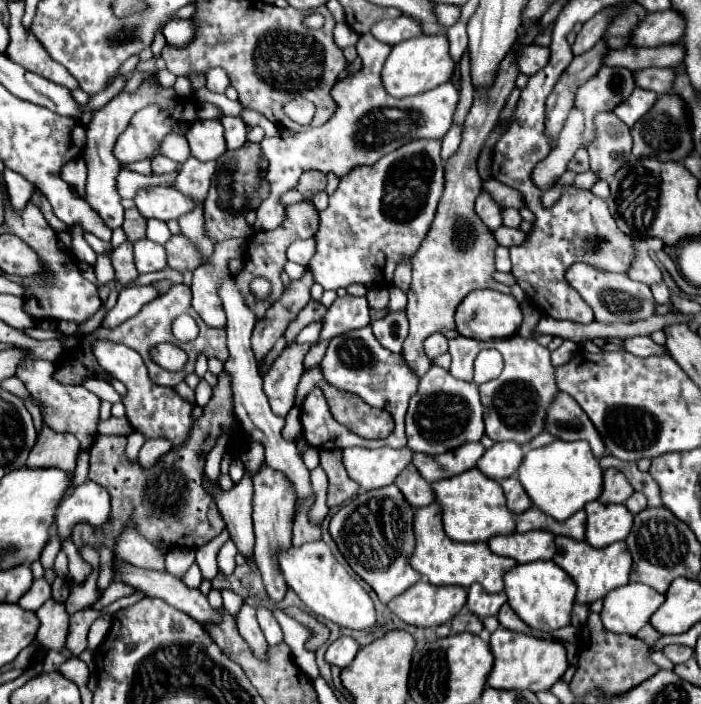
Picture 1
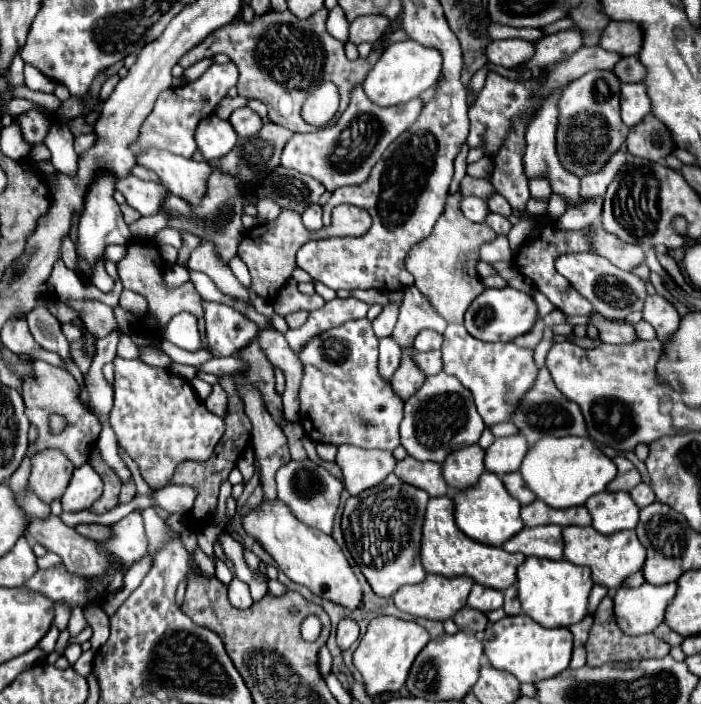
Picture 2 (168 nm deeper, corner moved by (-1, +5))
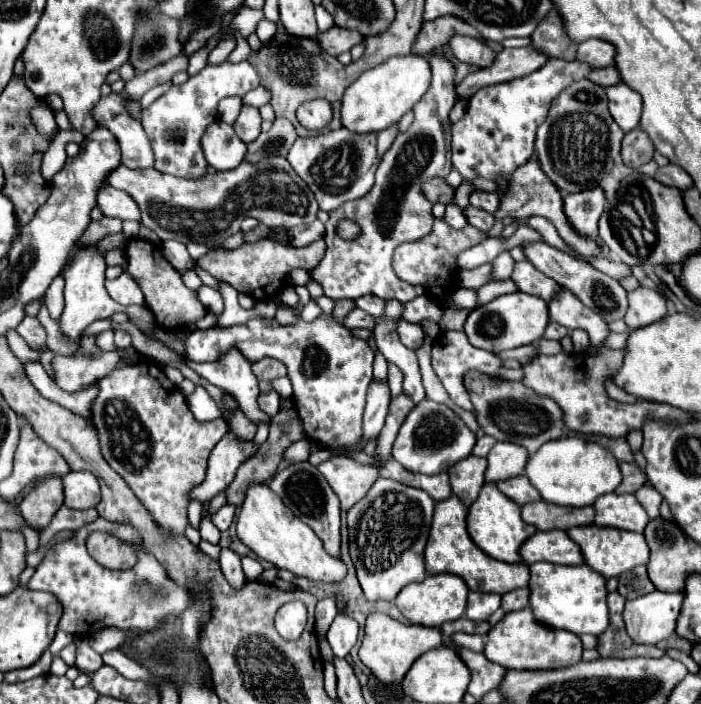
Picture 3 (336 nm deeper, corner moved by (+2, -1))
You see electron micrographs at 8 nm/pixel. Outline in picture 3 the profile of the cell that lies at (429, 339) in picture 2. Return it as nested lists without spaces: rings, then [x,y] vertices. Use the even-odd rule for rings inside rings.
[[[399,321],[399,337],[401,337],[403,345],[409,349],[419,349],[425,341],[423,329],[419,325],[407,323],[407,321]]]

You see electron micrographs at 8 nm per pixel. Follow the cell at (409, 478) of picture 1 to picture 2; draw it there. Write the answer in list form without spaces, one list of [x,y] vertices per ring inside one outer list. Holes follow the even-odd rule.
[[[406,457],[396,463],[394,473],[402,481],[406,481],[418,489],[428,491],[430,497],[440,497],[440,495],[450,493],[450,487],[444,481],[442,467],[438,463],[418,463],[418,459]]]

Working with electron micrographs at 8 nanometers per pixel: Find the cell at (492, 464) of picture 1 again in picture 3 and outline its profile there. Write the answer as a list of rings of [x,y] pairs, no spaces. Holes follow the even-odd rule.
[[[495,443],[495,447],[487,455],[487,481],[503,481],[523,473],[529,455],[527,449],[515,443]]]

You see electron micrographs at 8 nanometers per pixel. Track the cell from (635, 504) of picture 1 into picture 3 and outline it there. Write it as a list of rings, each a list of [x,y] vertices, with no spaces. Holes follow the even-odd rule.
[[[641,487],[641,489],[635,493],[635,497],[637,497],[637,501],[643,505],[643,509],[647,511],[647,515],[649,515],[651,519],[657,519],[657,517],[659,517],[659,503],[663,501],[663,497],[661,497],[655,489],[651,489],[651,487]]]

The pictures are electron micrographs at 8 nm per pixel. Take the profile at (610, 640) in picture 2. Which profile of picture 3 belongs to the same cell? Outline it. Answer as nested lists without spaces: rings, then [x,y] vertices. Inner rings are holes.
[[[609,593],[607,597],[609,605],[609,627],[597,637],[597,651],[601,657],[663,657],[665,649],[659,649],[657,645],[637,645],[625,631],[623,625],[623,605],[625,597],[619,593]]]

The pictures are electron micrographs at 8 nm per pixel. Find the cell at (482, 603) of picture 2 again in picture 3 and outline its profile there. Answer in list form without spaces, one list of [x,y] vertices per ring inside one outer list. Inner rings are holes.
[[[469,591],[469,603],[465,615],[471,621],[487,621],[489,615],[499,609],[499,605],[501,605],[501,595]]]

